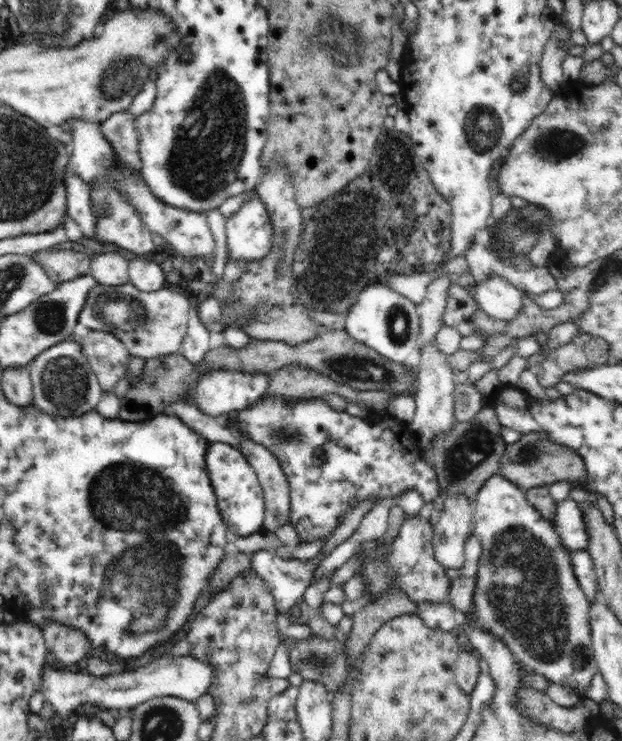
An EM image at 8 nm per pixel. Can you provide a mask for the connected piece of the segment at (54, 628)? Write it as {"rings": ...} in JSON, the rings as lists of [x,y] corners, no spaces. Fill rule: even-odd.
{"rings":[[[48,622],[42,629],[47,649],[54,652],[56,660],[62,665],[77,664],[92,650],[89,638],[71,626]]]}

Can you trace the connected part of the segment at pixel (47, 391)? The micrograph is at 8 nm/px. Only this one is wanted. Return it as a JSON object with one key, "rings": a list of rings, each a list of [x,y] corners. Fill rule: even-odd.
{"rings":[[[70,338],[66,341],[56,343],[50,348],[43,350],[40,354],[37,354],[35,358],[31,360],[28,370],[31,374],[33,387],[33,404],[38,410],[46,412],[51,416],[60,416],[61,418],[82,416],[86,414],[86,412],[95,411],[95,407],[102,399],[103,391],[86,357],[81,353],[81,346]]]}

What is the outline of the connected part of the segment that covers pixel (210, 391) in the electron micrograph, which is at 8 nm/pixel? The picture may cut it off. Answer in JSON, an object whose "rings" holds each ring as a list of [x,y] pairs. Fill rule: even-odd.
{"rings":[[[219,369],[204,372],[194,389],[192,402],[204,415],[210,417],[224,417],[251,408],[258,403],[266,394],[266,388],[270,384],[270,374],[263,372],[240,372],[239,370]]]}

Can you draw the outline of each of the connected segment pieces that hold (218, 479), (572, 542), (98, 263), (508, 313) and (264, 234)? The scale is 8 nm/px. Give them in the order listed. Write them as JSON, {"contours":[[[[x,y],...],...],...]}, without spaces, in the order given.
{"contours":[[[[209,442],[205,467],[217,498],[217,507],[227,530],[238,537],[248,537],[263,532],[265,500],[257,474],[241,450],[222,442]]],[[[573,499],[555,502],[554,520],[551,524],[554,531],[558,532],[559,542],[566,550],[578,551],[587,548],[586,523],[580,505]]],[[[91,254],[89,274],[96,279],[97,284],[108,287],[119,287],[120,284],[129,282],[129,261],[126,258],[122,258],[120,254]]],[[[492,275],[477,282],[471,291],[479,303],[479,308],[492,318],[506,322],[512,320],[523,304],[527,303],[523,291],[500,275]]],[[[260,197],[246,201],[240,209],[227,218],[226,260],[260,261],[270,252],[274,231],[270,213]]]]}

